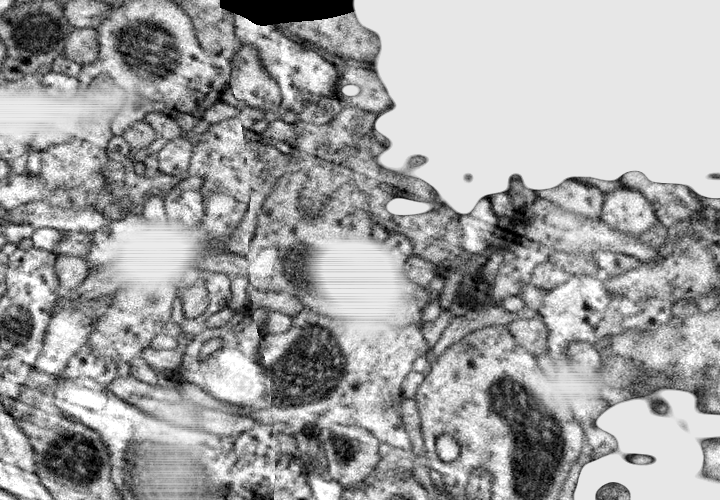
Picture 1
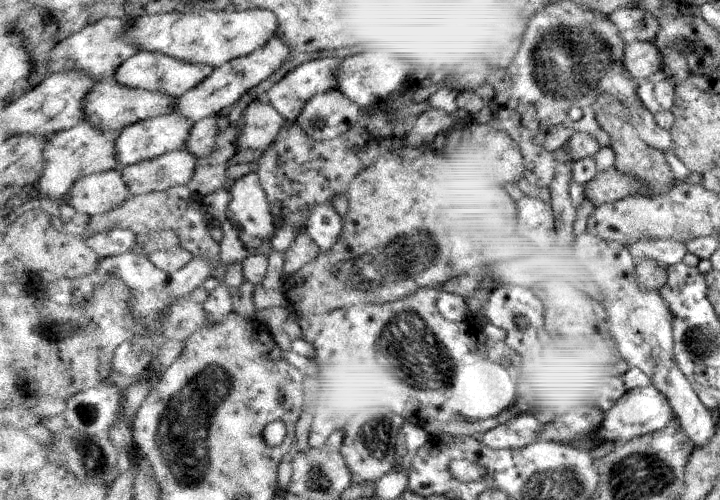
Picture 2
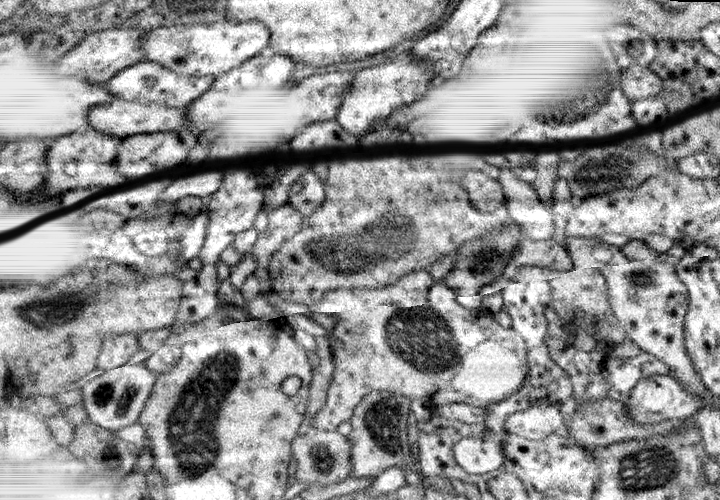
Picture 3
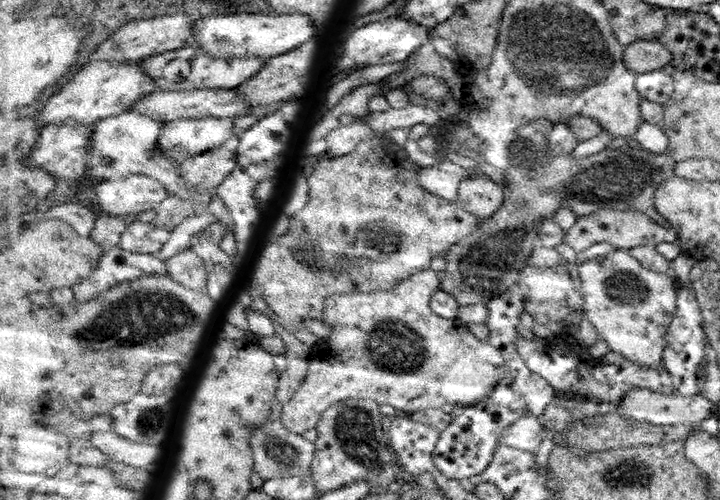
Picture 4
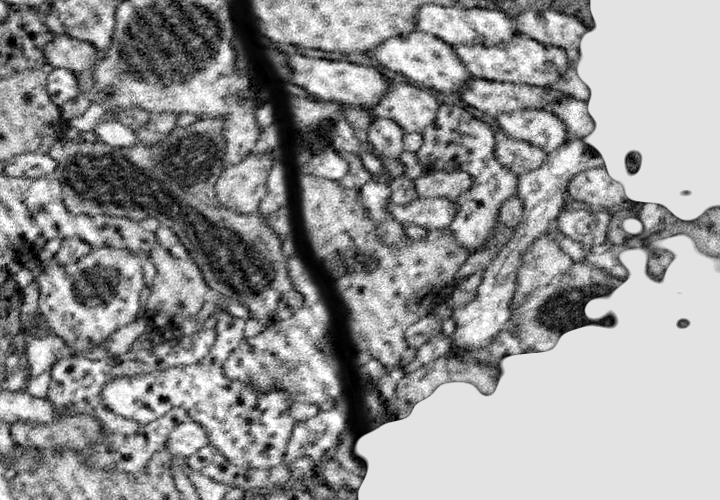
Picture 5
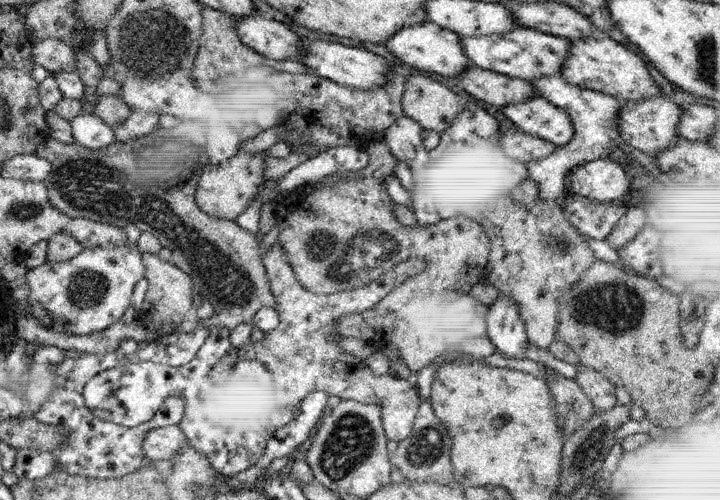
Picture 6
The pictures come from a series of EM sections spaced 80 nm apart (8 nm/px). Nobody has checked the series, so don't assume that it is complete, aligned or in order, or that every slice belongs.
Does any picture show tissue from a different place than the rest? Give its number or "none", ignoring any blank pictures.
none

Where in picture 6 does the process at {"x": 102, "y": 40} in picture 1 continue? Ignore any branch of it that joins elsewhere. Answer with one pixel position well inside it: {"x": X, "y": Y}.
{"x": 151, "y": 40}

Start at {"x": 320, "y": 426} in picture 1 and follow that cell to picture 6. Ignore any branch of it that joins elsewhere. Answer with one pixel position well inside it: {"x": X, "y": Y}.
{"x": 302, "y": 354}

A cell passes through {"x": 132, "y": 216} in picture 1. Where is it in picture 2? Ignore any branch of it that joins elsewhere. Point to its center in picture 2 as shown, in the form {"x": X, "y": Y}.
{"x": 642, "y": 322}

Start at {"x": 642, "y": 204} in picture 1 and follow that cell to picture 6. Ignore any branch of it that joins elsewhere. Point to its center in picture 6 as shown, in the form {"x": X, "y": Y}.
{"x": 599, "y": 181}

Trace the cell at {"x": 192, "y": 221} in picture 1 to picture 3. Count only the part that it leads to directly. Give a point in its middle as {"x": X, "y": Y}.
{"x": 521, "y": 200}

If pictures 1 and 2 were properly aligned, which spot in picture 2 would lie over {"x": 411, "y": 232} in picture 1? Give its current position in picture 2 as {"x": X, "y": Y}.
{"x": 310, "y": 217}

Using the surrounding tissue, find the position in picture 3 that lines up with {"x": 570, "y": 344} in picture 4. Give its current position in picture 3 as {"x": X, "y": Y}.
{"x": 590, "y": 332}

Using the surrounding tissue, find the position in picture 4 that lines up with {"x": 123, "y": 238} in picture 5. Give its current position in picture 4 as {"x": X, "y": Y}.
{"x": 600, "y": 239}

